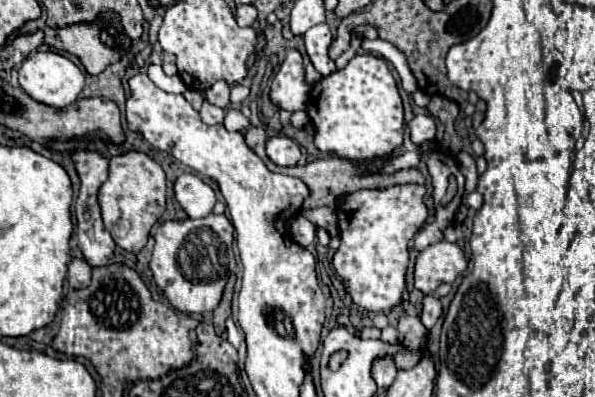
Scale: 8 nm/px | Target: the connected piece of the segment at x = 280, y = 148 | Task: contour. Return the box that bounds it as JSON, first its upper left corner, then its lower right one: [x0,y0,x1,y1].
[267,137,301,167]

